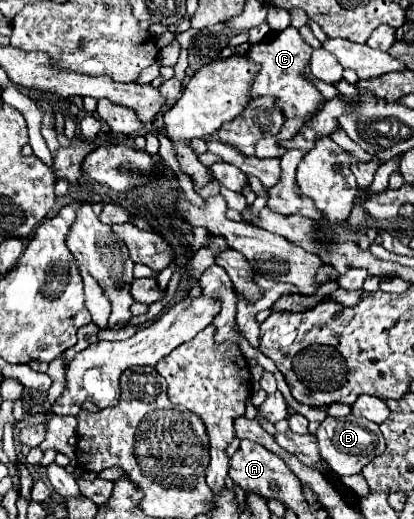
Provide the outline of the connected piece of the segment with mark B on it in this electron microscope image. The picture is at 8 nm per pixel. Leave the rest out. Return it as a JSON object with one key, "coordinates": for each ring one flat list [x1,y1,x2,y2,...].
{"coordinates":[[326,417,326,421,320,425,318,429,318,447,320,447,320,455,322,459,330,465,330,469,338,475,356,475,364,469,364,465,368,465,374,457,384,453,384,437,378,429,376,423,362,419,362,417]]}

